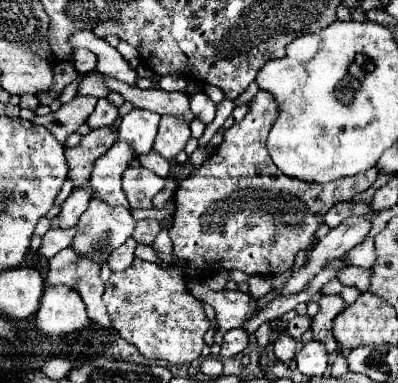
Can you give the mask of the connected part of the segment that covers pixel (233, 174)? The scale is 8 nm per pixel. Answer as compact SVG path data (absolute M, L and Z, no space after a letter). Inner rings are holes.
M258 91L258 95L250 101L250 109L244 119L240 123L234 123L224 133L220 147L204 161L204 165L192 171L192 175L188 175L178 185L174 193L174 223L170 229L174 257L168 269L160 269L158 265L134 259L132 267L110 275L104 289L104 305L108 309L112 327L144 357L168 361L172 365L192 363L200 357L200 351L204 347L204 333L210 329L210 321L204 312L204 305L193 297L187 287L190 279L205 278L223 269L238 269L248 275L276 275L290 271L296 255L312 245L314 233L322 225L328 209L340 201L350 201L356 193L366 191L376 181L378 173L374 167L366 173L336 179L324 185L300 183L298 179L280 175L280 169L272 163L272 159L268 159L266 153L266 137L272 123L276 121L276 115L278 107L272 95Z

